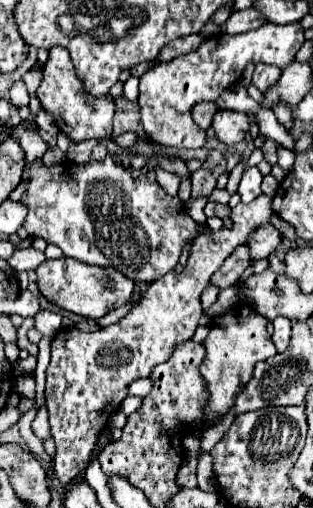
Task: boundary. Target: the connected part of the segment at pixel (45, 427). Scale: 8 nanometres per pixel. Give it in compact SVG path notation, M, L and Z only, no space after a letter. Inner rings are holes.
M44 402L43 406L39 411L37 411L37 417L33 419L33 423L31 423L31 429L33 429L33 433L41 439L41 441L47 441L47 439L51 439L51 429L49 429L49 421L47 421L48 413L46 408L46 402Z

